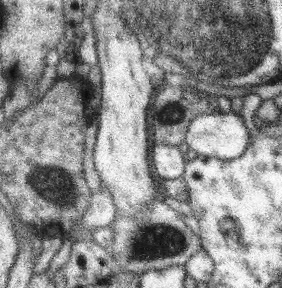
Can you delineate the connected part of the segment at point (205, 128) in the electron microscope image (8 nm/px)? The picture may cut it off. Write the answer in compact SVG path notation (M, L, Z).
M213 109L188 123L184 141L196 155L227 161L245 151L249 131L239 114Z

